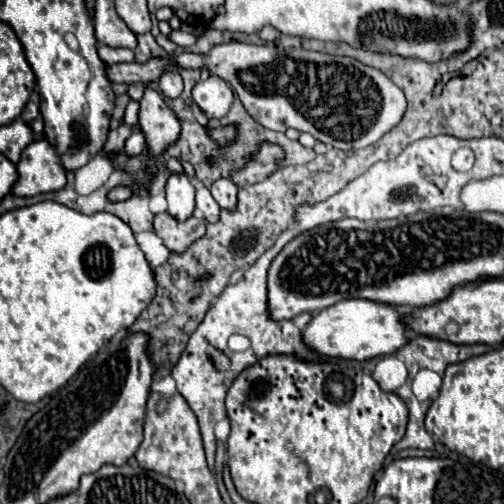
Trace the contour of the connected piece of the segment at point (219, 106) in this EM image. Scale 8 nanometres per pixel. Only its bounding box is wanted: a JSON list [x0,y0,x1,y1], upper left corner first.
[192,76,234,120]

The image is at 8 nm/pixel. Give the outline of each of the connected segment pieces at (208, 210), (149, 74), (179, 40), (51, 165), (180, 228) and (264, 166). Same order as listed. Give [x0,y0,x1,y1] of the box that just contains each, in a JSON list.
[[196,186,220,224],[106,58,168,84],[168,30,196,48],[12,138,66,196],[154,212,206,254],[232,144,284,186]]

